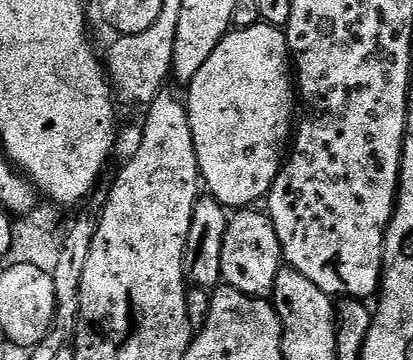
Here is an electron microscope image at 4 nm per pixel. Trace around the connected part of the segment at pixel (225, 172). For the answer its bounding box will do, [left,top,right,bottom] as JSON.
[187,21,295,209]

